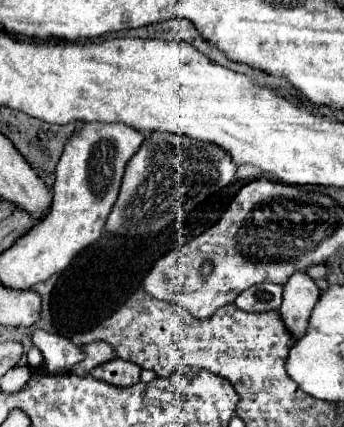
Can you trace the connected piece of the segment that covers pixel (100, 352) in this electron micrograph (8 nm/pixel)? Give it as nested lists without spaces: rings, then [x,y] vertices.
[[[92,342],[86,346],[86,358],[82,362],[78,362],[72,372],[78,376],[88,376],[96,366],[110,362],[112,358],[118,358],[114,348],[108,346],[106,342]]]

